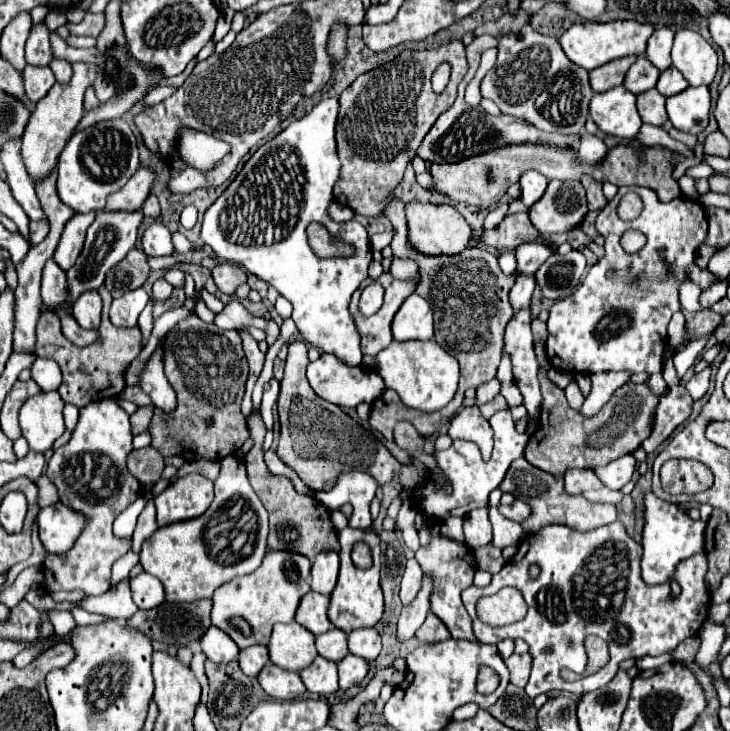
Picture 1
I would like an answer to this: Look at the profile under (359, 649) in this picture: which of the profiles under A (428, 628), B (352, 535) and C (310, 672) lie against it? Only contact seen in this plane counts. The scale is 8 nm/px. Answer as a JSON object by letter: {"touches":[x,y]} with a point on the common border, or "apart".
{"A":"apart","B":{"touches":[361,627]},"C":"apart"}

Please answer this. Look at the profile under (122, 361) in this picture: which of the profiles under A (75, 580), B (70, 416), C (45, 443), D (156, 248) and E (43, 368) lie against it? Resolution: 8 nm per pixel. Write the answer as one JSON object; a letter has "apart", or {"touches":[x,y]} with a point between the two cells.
{"A":{"touches":[98,400]},"B":{"touches":[72,404]},"C":{"touches":[61,396]},"D":"apart","E":{"touches":[57,365]}}

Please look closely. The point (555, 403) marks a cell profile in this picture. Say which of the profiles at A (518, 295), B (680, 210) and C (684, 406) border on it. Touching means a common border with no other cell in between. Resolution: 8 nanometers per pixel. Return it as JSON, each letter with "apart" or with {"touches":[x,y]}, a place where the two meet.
{"A":"apart","B":{"touches":[651,390]},"C":{"touches":[656,406]}}

